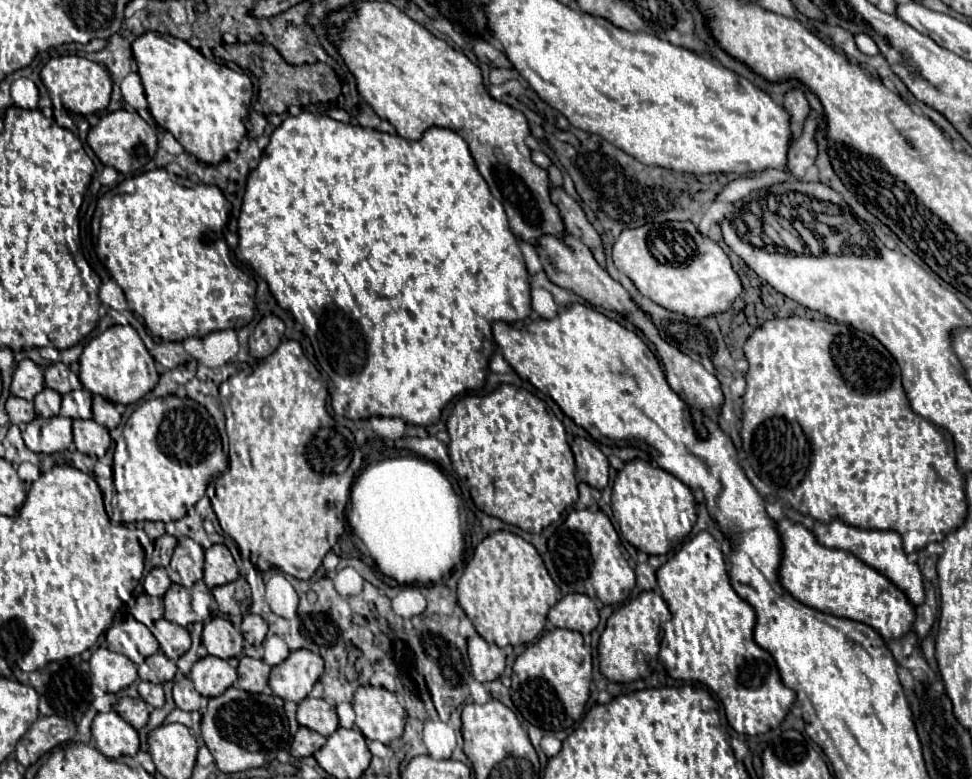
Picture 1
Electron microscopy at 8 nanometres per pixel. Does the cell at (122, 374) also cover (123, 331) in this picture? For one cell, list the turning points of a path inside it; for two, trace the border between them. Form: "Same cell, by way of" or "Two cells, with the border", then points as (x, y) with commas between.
Same cell, by way of (133, 342)

